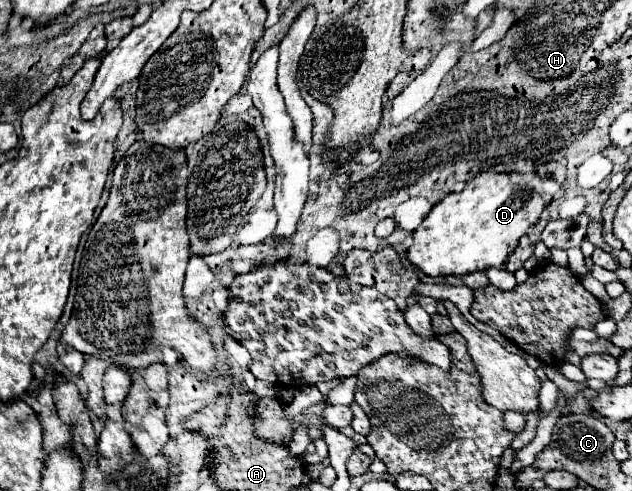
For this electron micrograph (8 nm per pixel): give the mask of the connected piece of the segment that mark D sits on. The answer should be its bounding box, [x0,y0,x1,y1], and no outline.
[407,171,563,275]

